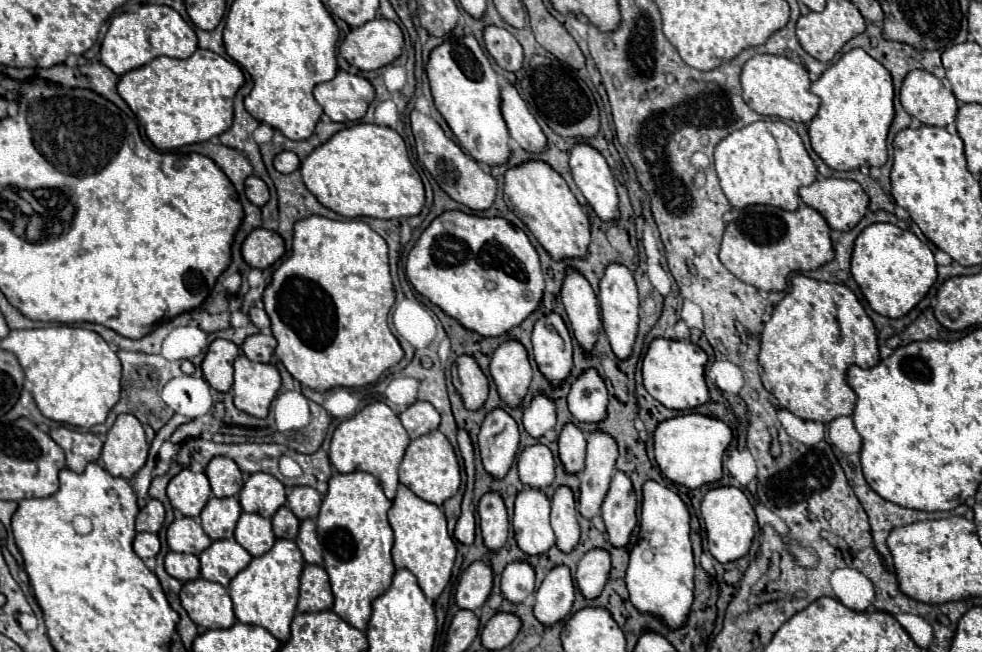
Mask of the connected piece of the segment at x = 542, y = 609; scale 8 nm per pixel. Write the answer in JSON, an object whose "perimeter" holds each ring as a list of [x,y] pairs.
{"perimeter":[[[557,565],[553,567],[547,577],[543,579],[539,591],[535,593],[535,617],[545,623],[553,625],[559,619],[567,617],[573,605],[573,577],[567,565]]]}

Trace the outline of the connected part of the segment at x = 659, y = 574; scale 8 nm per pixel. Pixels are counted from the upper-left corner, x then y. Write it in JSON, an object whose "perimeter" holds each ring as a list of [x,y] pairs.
{"perimeter":[[[657,481],[643,485],[639,541],[631,549],[627,589],[639,611],[655,613],[669,627],[681,627],[693,603],[693,551],[689,539],[689,511],[681,497]]]}

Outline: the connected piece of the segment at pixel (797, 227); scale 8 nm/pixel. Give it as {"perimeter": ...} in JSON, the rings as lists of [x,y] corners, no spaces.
{"perimeter":[[[753,205],[727,225],[719,259],[743,283],[763,291],[783,291],[789,273],[813,271],[833,261],[831,227],[815,209],[801,205],[797,211],[783,211],[771,205]]]}

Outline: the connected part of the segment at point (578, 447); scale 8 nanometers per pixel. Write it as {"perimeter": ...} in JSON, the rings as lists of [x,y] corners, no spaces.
{"perimeter":[[[567,423],[559,433],[559,457],[569,473],[579,473],[583,469],[585,433],[575,423]]]}

